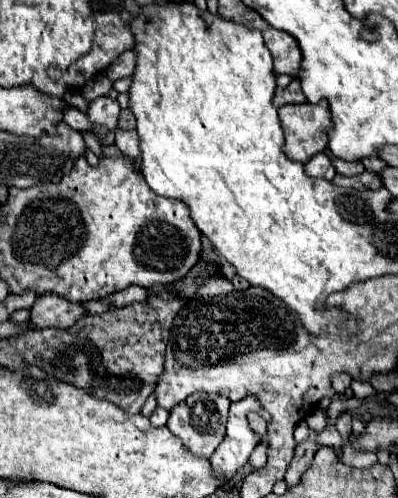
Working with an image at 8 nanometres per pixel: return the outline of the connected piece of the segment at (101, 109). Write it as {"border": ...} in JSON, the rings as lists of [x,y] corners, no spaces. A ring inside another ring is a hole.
{"border":[[[101,96],[89,104],[87,116],[93,124],[103,126],[107,130],[117,130],[119,120],[119,104],[107,96]]]}

